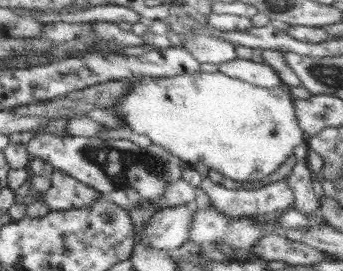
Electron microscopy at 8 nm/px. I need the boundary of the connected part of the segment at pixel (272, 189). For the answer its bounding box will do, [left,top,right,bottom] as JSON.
[199,177,295,218]

